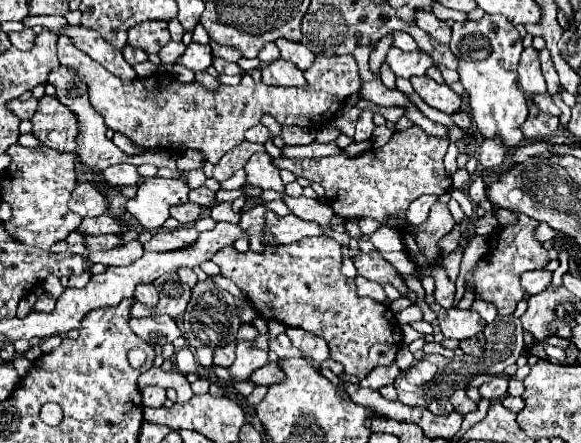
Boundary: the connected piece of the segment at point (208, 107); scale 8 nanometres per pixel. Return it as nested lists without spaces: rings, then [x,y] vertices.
[[[64,36],[58,38],[60,64],[72,66],[88,84],[90,104],[104,118],[106,128],[122,132],[134,144],[152,150],[166,148],[170,152],[200,150],[210,164],[244,142],[244,132],[260,122],[264,114],[276,118],[282,126],[300,126],[316,130],[322,122],[332,122],[342,102],[360,92],[362,82],[358,76],[358,64],[352,54],[344,56],[318,56],[314,66],[304,72],[308,86],[304,88],[282,88],[254,82],[250,74],[242,74],[238,86],[220,84],[216,90],[204,88],[200,82],[178,82],[168,72],[156,72],[145,78],[134,78],[122,82],[110,74],[102,64],[90,60],[90,56],[78,52]]]

